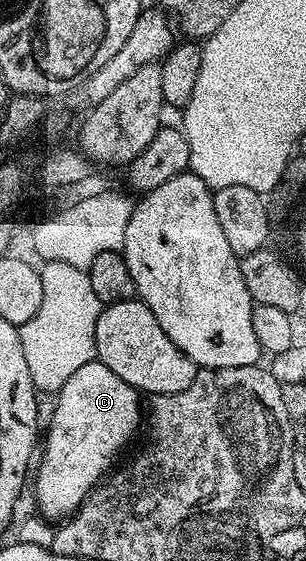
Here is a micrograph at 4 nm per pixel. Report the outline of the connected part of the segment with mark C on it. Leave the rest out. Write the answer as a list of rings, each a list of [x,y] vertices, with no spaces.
[[[95,360],[86,367],[86,374],[87,378],[71,378],[58,390],[56,398],[59,399],[55,402],[51,427],[47,430],[47,447],[44,450],[42,447],[33,474],[38,513],[47,520],[62,520],[74,514],[88,492],[95,489],[116,465],[119,450],[130,444],[138,430],[140,433],[145,418],[144,407],[139,407],[140,391],[125,384],[117,372],[109,372],[105,364]]]

